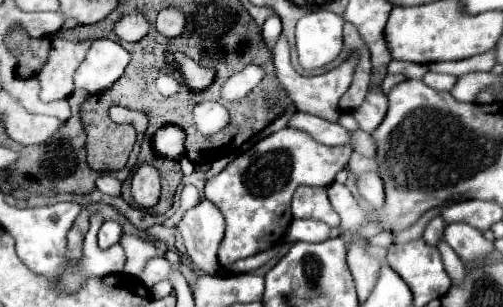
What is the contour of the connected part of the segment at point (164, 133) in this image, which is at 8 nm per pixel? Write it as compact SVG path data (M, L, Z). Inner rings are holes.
M177 125L161 127L153 137L153 149L165 159L183 159L185 157L185 131Z

